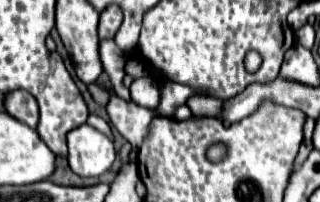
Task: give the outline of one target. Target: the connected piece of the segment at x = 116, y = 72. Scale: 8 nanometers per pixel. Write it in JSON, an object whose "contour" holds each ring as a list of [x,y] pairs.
{"contour":[[[112,39],[100,43],[100,61],[104,65],[104,71],[110,75],[110,81],[114,85],[114,89],[116,89],[116,95],[122,97],[122,99],[130,99],[128,89],[122,85],[126,59],[124,59],[124,53],[116,47],[116,43]]]}

